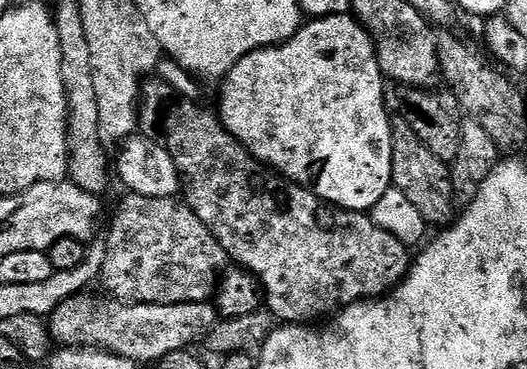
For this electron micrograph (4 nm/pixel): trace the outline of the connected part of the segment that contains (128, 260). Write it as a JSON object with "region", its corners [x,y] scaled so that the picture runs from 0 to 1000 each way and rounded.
{"region":[[[256,526],[241,534],[209,618],[209,642],[197,650],[201,696],[190,759],[201,767],[199,789],[256,824],[397,816],[431,724],[433,691],[419,653],[361,566],[359,550]]]}

